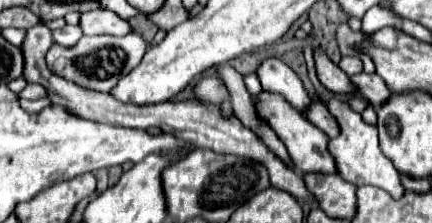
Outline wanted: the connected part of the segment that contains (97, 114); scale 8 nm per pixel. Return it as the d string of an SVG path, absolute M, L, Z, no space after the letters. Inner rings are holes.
M39 22L37 26L27 30L27 40L23 44L23 56L25 56L25 72L23 72L23 76L25 76L27 82L43 84L47 88L49 100L53 104L67 106L77 116L93 120L93 122L103 122L103 124L111 124L111 126L127 126L127 128L145 128L145 130L149 126L159 126L163 132L171 132L171 134L179 136L181 140L191 142L195 148L209 148L209 150L219 152L219 154L235 154L235 156L251 158L251 160L255 160L255 162L259 162L259 164L263 164L267 168L269 182L271 182L273 188L289 192L301 204L309 204L309 206L317 204L317 198L307 190L303 176L297 174L291 166L287 166L279 156L275 156L251 128L241 124L241 120L237 116L223 118L223 114L219 112L217 106L213 106L209 102L201 104L199 100L161 102L161 104L153 104L153 106L133 106L133 104L117 102L111 94L85 90L85 88L81 88L81 86L77 86L73 82L67 82L67 80L55 76L51 70L47 70L47 66L45 66L45 50L49 50L51 44L53 44L53 34L43 22Z

